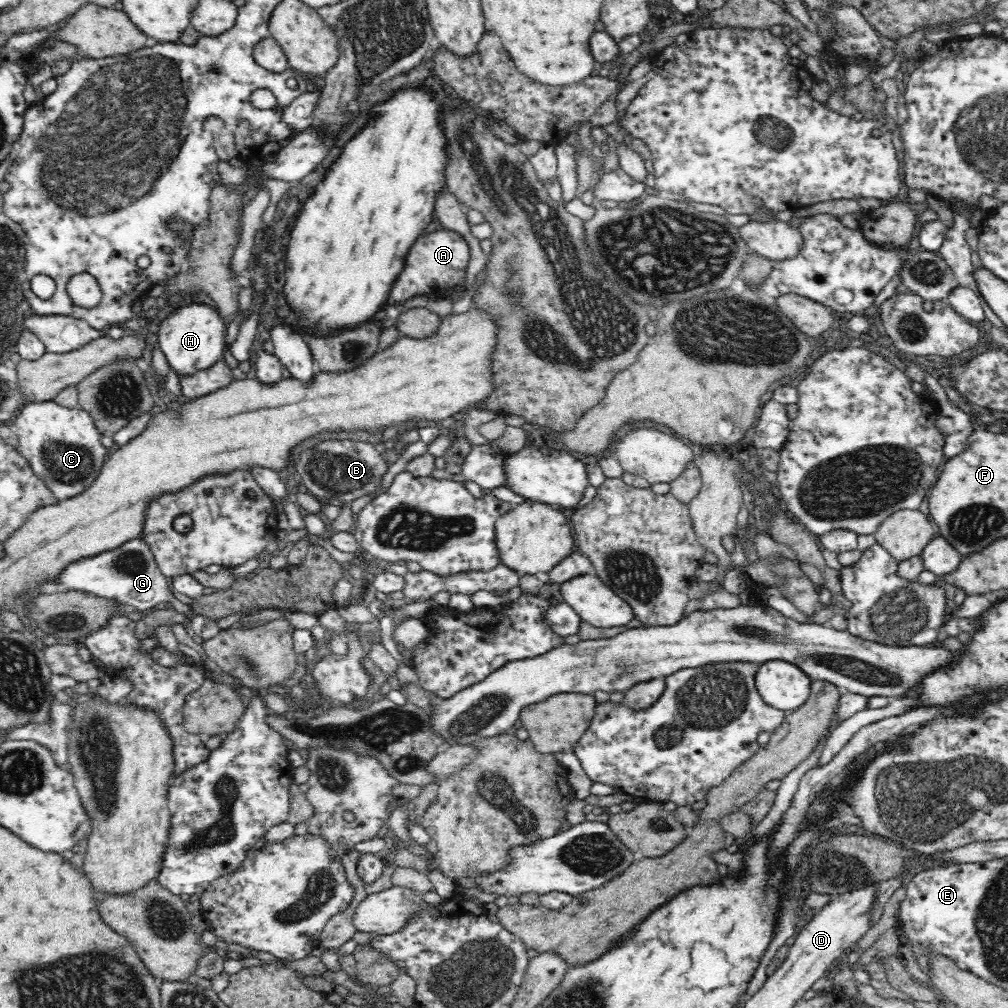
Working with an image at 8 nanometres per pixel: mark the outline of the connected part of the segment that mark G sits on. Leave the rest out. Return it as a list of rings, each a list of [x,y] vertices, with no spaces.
[[[136,538],[122,544],[112,552],[102,552],[94,558],[78,560],[62,571],[57,582],[58,591],[81,591],[90,593],[102,600],[116,601],[122,606],[133,606],[146,613],[160,607],[160,602],[174,600],[169,590],[168,578],[156,563],[150,545],[142,538]]]

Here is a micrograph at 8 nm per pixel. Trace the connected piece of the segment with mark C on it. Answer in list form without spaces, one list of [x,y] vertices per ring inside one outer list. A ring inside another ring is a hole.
[[[54,401],[28,403],[10,424],[16,433],[17,451],[26,457],[32,472],[59,501],[84,492],[107,460],[109,448],[100,443],[100,432],[82,408],[68,409]]]

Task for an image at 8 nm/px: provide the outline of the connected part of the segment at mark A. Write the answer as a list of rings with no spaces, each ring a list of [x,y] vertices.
[[[438,229],[430,233],[424,233],[410,247],[405,258],[404,266],[400,274],[398,274],[394,286],[390,288],[386,302],[378,308],[378,312],[380,310],[384,311],[392,305],[403,304],[404,301],[414,297],[412,294],[420,297],[422,290],[424,292],[430,292],[434,288],[436,290],[438,288],[444,288],[444,290],[450,293],[452,286],[462,284],[466,274],[468,260],[470,260],[470,248],[460,233],[448,229]]]

